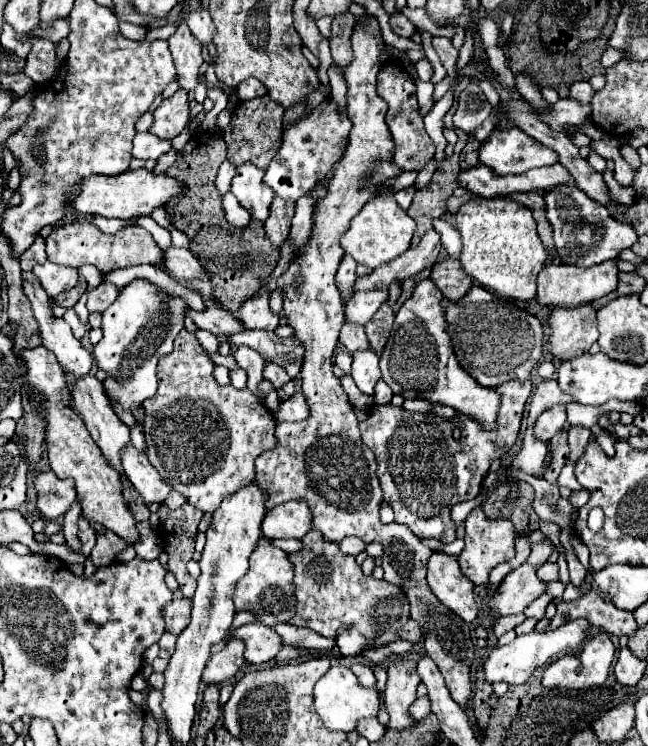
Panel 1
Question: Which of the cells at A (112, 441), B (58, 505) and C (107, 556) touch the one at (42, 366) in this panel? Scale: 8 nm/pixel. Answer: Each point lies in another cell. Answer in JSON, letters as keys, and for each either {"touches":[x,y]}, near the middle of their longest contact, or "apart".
{"A":{"touches":[90,434]},"B":{"touches":[68,479]},"C":{"touches":[117,535]}}

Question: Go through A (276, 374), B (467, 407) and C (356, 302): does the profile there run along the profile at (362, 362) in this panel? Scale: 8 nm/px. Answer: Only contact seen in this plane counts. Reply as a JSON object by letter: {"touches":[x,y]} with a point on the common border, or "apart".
{"A":"apart","B":{"touches":[379,367]},"C":"apart"}

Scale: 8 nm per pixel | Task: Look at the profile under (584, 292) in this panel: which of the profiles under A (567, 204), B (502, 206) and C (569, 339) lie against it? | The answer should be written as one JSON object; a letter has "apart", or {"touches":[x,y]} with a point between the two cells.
{"A":{"touches":[582,266]},"B":{"touches":[536,280]},"C":{"touches":[572,307]}}

